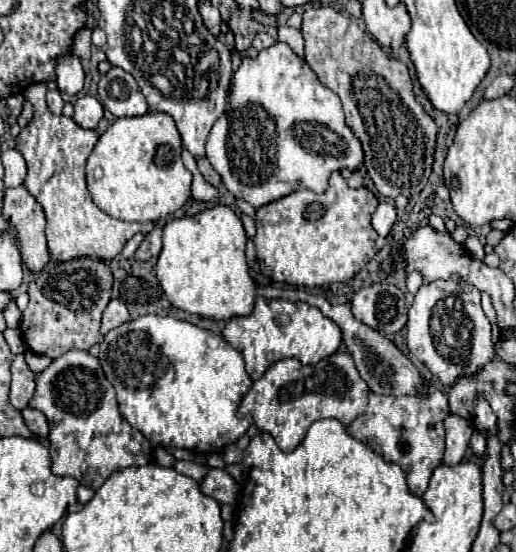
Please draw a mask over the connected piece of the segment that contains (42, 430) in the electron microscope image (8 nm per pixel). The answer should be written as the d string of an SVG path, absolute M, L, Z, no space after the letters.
M31 408L21 410L21 414L23 414L23 420L25 420L27 428L29 428L37 438L47 438L49 426L47 426L47 418L43 418L43 414L39 414L37 410L31 410Z

